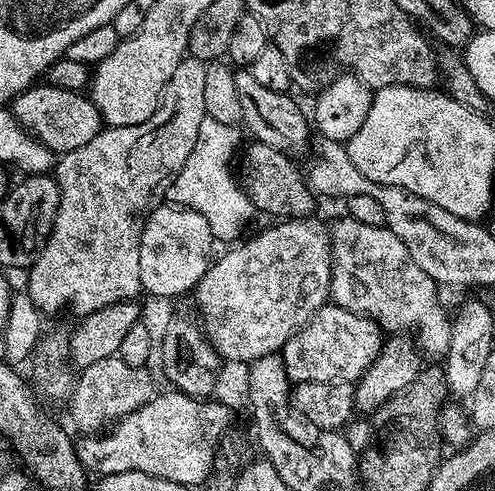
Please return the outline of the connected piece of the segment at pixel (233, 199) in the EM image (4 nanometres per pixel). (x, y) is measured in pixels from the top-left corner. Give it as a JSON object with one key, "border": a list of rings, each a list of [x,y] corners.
{"border":[[[205,117],[198,129],[198,141],[194,141],[194,149],[190,149],[190,157],[186,157],[182,169],[168,184],[167,198],[177,207],[189,207],[194,209],[194,213],[202,213],[216,241],[237,240],[244,229],[244,223],[250,222],[254,216],[250,197],[234,174],[232,154],[236,146],[237,151],[241,146],[238,132],[236,127],[222,125],[222,121]]]}

